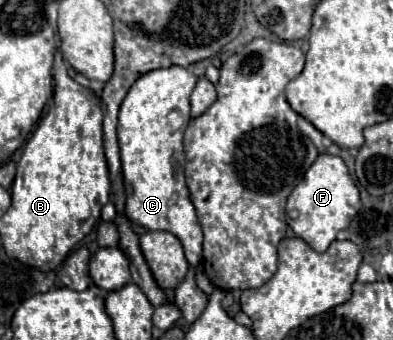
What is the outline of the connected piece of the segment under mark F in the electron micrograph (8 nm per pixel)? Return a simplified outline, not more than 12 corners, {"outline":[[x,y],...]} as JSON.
{"outline":[[321,153],[287,199],[287,223],[325,251],[359,209],[343,159]]}

